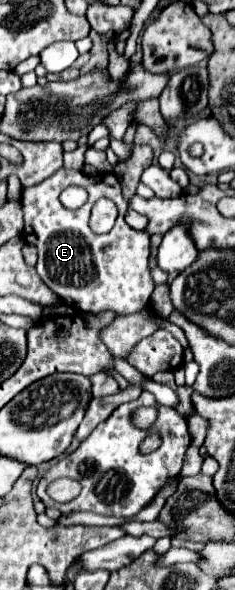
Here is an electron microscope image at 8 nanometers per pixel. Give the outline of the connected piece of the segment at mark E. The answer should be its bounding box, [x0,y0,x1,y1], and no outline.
[21,170,153,316]

